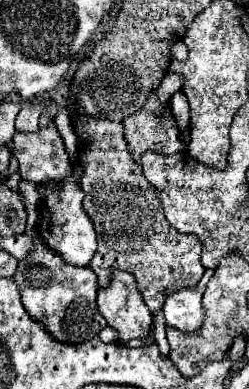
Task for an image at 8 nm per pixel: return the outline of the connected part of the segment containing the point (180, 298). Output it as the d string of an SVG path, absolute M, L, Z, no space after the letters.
M206 269L201 281L195 287L181 289L165 301L162 309L167 325L177 327L179 331L187 331L187 333L201 327L201 323L205 319L205 315L201 311L201 297L207 287L207 281L213 274L214 270Z

